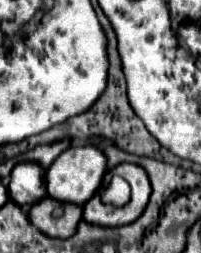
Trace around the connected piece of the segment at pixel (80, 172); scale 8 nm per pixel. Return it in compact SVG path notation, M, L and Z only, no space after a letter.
M95 146L69 148L47 168L47 196L59 202L83 206L99 190L105 172L107 172L107 160L99 148Z

